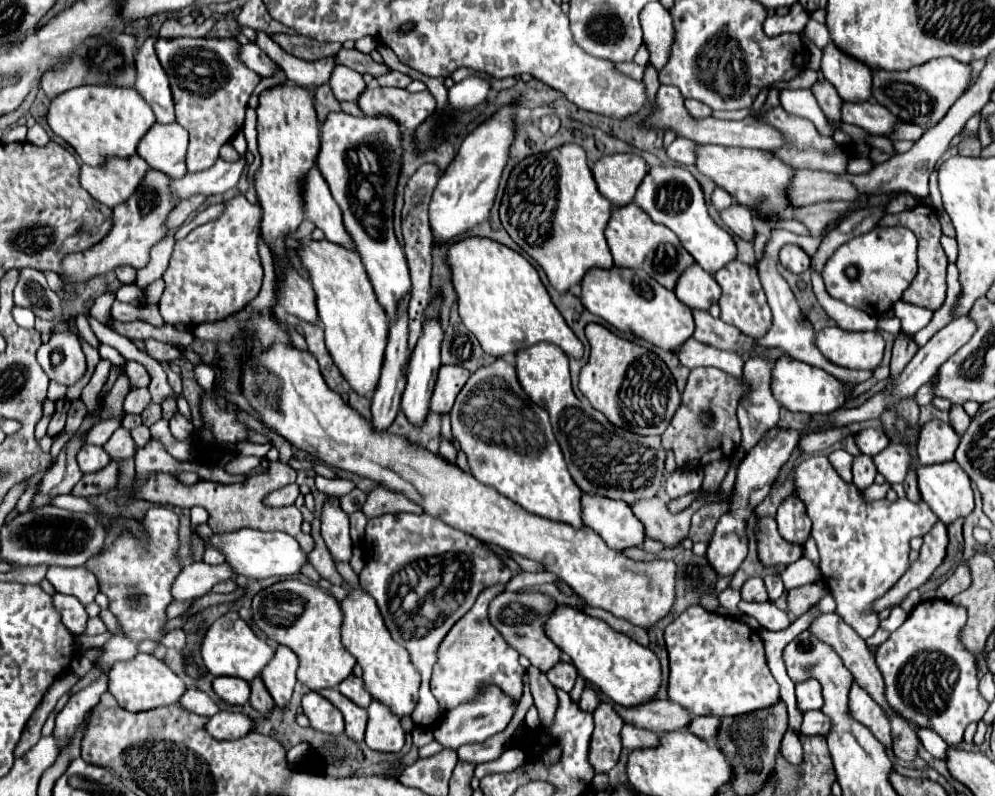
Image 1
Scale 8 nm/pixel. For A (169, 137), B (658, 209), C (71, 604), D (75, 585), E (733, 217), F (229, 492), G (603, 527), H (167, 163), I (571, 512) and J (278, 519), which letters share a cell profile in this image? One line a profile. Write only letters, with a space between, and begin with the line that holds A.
A H
B
C
D
E
F J
G
I

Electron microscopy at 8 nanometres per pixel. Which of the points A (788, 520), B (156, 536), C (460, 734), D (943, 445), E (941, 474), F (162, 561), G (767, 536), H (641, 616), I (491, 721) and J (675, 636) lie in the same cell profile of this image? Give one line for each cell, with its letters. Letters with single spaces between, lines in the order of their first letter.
A
B F
C I
D
E
G
H
J

